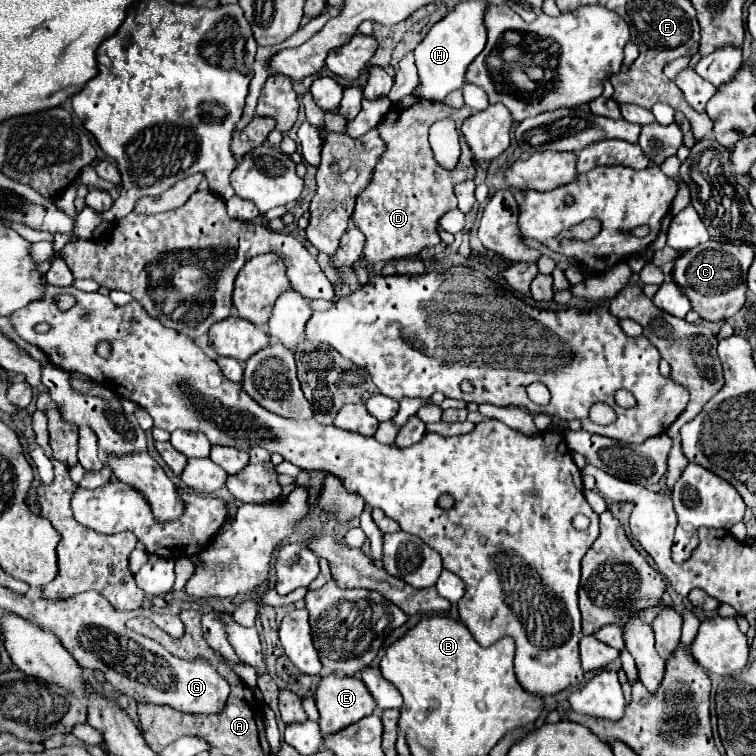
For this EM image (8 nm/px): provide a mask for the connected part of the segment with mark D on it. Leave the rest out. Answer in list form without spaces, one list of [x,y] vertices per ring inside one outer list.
[[[413,95],[397,101],[391,111],[377,125],[379,135],[387,143],[385,159],[377,167],[377,179],[370,183],[358,196],[351,218],[363,231],[369,245],[365,245],[365,261],[381,263],[395,257],[419,255],[425,247],[435,247],[441,243],[439,221],[441,217],[457,207],[457,197],[453,195],[453,185],[475,177],[473,155],[465,141],[461,141],[461,157],[455,169],[443,169],[429,145],[429,127],[445,117],[453,117],[457,127],[473,115],[471,107],[451,109],[445,103],[433,103],[427,99],[417,99]]]

